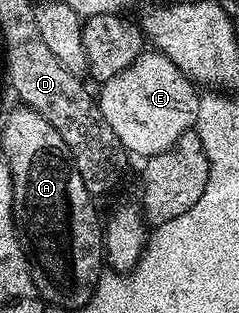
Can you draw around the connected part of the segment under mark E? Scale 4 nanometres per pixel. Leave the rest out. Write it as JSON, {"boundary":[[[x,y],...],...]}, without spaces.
{"boundary":[[[152,48],[146,49],[134,62],[111,80],[100,83],[101,94],[96,95],[97,106],[103,112],[103,120],[111,124],[111,132],[119,136],[130,155],[141,154],[142,159],[155,156],[159,152],[169,150],[189,130],[197,125],[199,112],[199,90],[185,73],[172,62],[166,54]]]}

